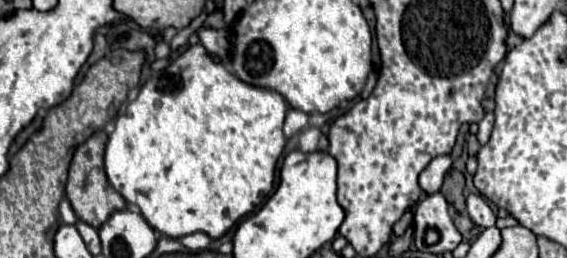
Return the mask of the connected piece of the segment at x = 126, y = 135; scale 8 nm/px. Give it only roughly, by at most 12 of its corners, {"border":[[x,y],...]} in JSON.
{"border":[[190,47],[116,119],[106,177],[166,237],[274,187],[286,101]]}

